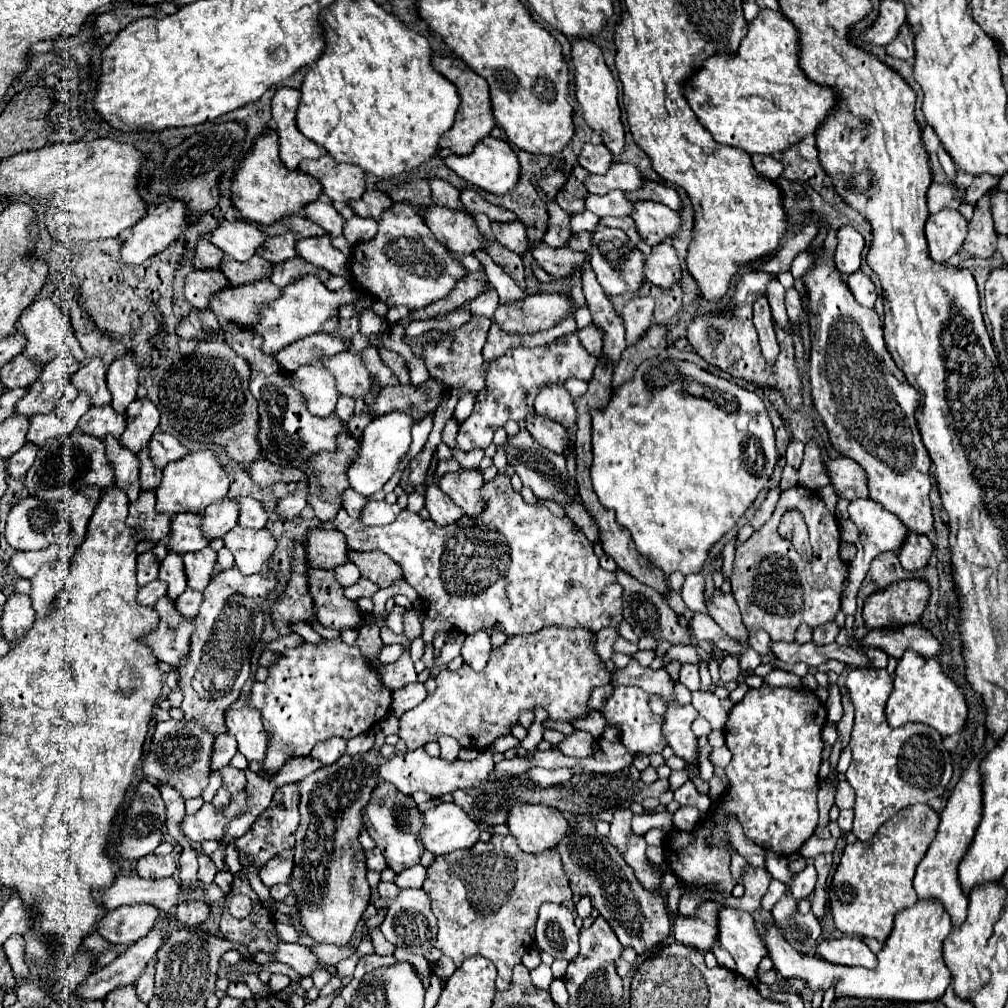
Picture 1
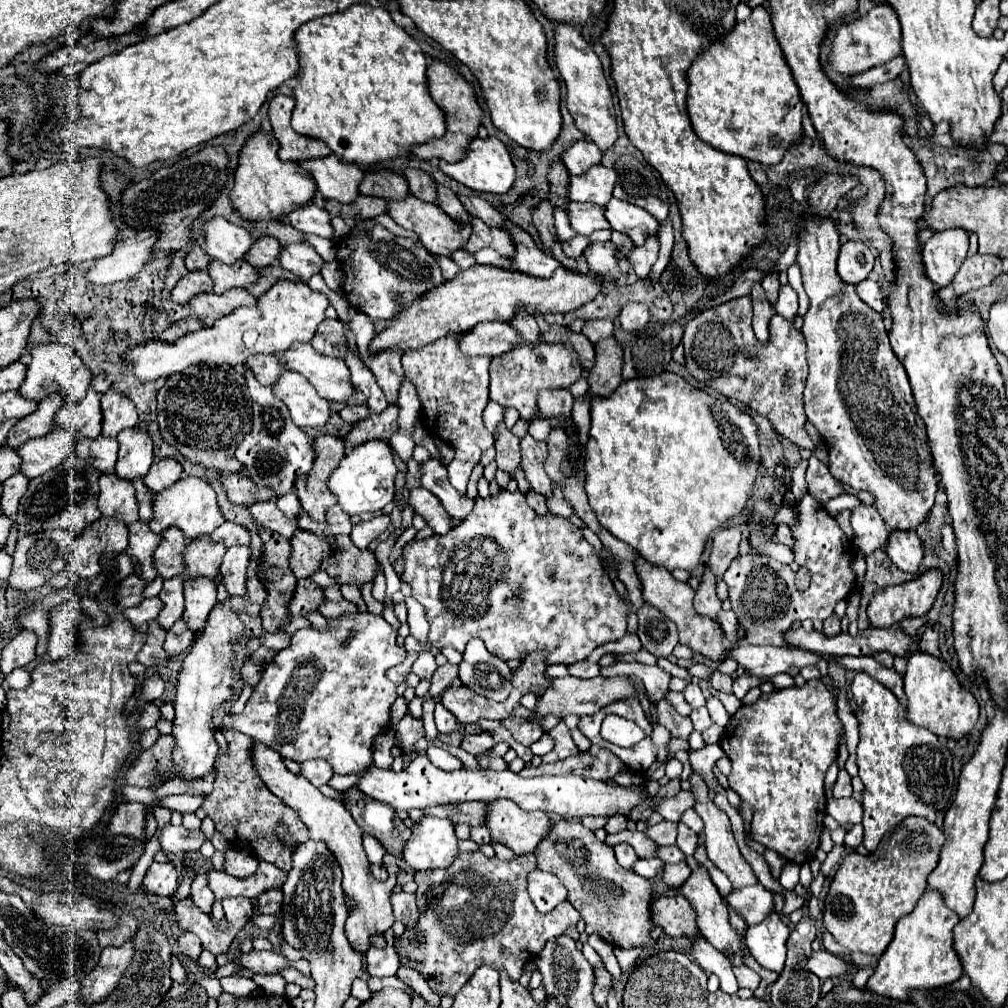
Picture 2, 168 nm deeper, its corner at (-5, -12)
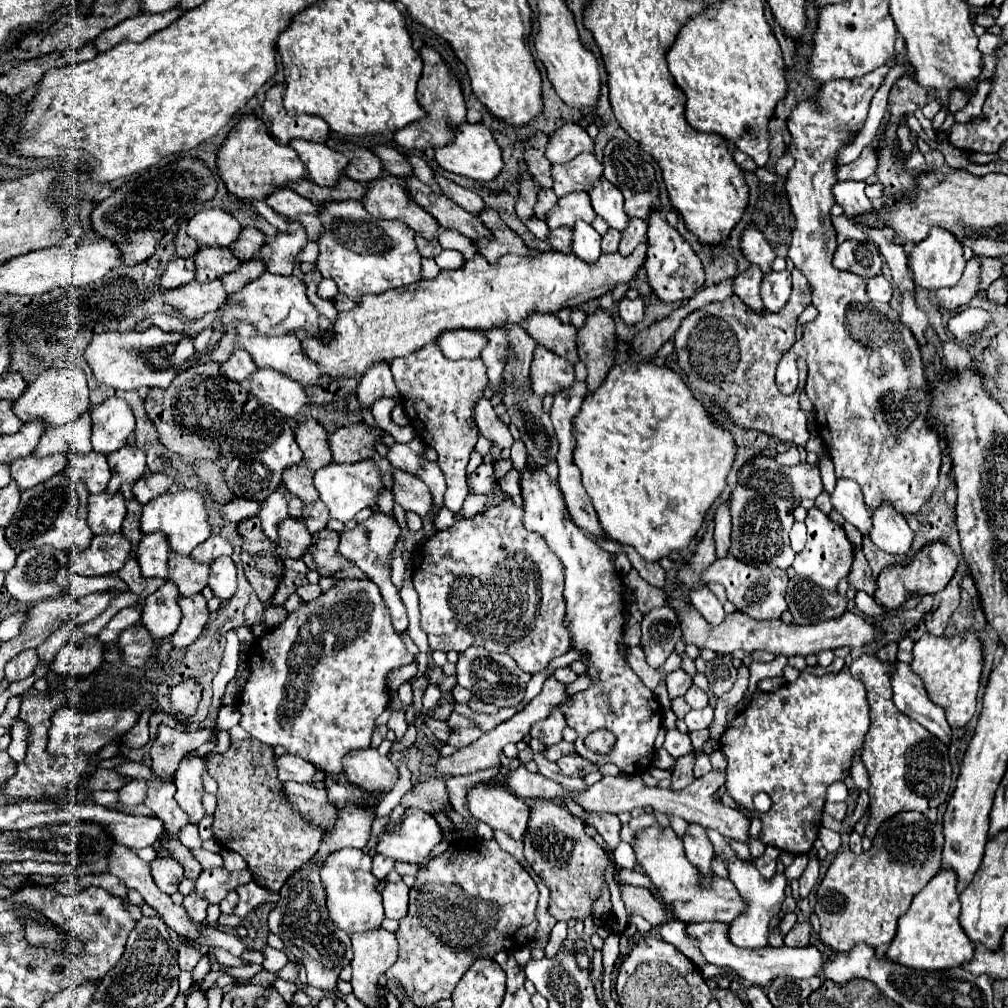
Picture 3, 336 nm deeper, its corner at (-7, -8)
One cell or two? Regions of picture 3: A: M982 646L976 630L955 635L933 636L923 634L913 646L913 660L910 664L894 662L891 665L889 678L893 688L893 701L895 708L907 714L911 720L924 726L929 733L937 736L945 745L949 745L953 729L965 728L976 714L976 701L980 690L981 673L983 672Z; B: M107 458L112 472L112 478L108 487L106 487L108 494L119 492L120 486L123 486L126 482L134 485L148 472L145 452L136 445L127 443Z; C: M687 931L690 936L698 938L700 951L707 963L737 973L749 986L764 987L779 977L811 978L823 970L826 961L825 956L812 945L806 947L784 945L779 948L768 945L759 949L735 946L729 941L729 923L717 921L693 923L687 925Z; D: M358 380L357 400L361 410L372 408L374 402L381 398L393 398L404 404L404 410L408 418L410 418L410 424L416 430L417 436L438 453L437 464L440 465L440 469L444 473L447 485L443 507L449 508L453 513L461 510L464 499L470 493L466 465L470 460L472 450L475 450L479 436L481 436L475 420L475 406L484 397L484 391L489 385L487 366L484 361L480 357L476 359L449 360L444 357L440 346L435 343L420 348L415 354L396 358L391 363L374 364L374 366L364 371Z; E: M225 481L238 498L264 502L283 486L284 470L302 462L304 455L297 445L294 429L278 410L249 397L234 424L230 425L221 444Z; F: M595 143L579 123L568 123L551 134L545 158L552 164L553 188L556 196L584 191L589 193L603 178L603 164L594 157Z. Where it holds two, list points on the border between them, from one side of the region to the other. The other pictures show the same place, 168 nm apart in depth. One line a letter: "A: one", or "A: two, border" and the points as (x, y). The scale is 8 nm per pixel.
A: two, border (909, 664), (910, 669), (921, 680), (929, 699), (943, 710), (945, 720), (952, 729)
B: one
C: one
D: two, border (389, 363), (396, 389), (399, 392), (400, 401)
E: one
F: two, border (592, 153), (582, 152), (565, 163), (552, 164)

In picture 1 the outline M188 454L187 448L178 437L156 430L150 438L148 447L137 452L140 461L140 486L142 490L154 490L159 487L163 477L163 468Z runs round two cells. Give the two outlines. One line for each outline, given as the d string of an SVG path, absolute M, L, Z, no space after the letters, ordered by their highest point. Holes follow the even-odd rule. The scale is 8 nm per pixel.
M158 430L150 438L148 449L155 466L161 469L165 468L169 462L179 460L188 454L187 448L183 446L178 437Z
M142 447L137 452L140 461L140 486L142 490L154 490L159 487L163 477L163 470L155 466L148 447Z

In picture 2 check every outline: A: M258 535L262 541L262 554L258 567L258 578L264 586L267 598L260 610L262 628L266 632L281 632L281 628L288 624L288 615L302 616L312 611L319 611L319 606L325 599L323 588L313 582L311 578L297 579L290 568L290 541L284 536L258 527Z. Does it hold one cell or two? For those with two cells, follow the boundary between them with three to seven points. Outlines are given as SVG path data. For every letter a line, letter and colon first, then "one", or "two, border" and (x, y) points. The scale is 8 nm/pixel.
A: two, border (297, 579), (294, 583), (292, 597), (286, 606), (289, 614)

